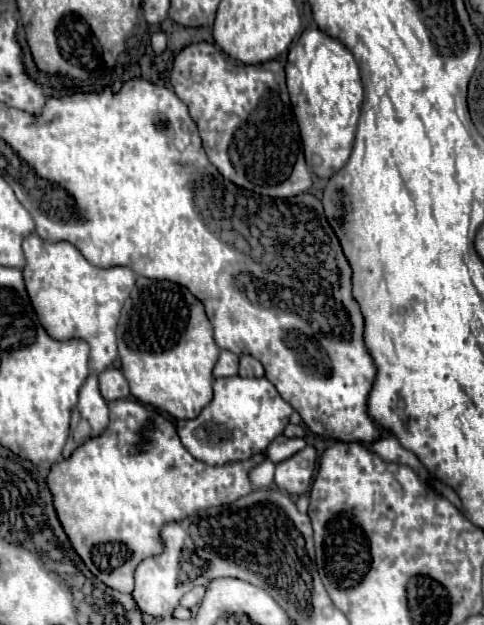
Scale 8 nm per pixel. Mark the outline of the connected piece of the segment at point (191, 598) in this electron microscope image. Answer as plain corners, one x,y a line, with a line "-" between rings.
193,587
193,591
189,591
189,593
181,599
181,605
193,609
193,607
197,607
197,605
201,603
203,595
205,595
205,587

